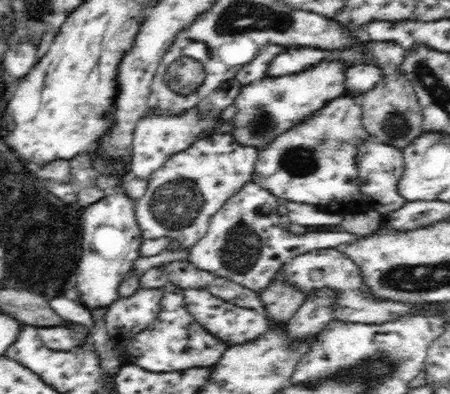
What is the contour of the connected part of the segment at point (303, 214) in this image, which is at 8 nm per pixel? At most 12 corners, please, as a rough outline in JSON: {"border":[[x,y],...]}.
{"border":[[284,204],[290,223],[311,230],[335,230],[339,213],[322,212],[313,204]]}

